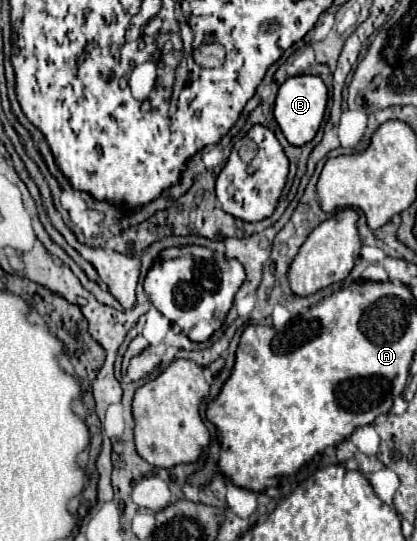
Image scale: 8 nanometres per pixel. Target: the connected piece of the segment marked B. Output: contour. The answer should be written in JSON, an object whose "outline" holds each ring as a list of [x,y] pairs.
{"outline":[[[293,76],[279,86],[275,102],[275,120],[293,146],[305,146],[311,142],[323,122],[327,108],[327,86],[319,76]]]}

